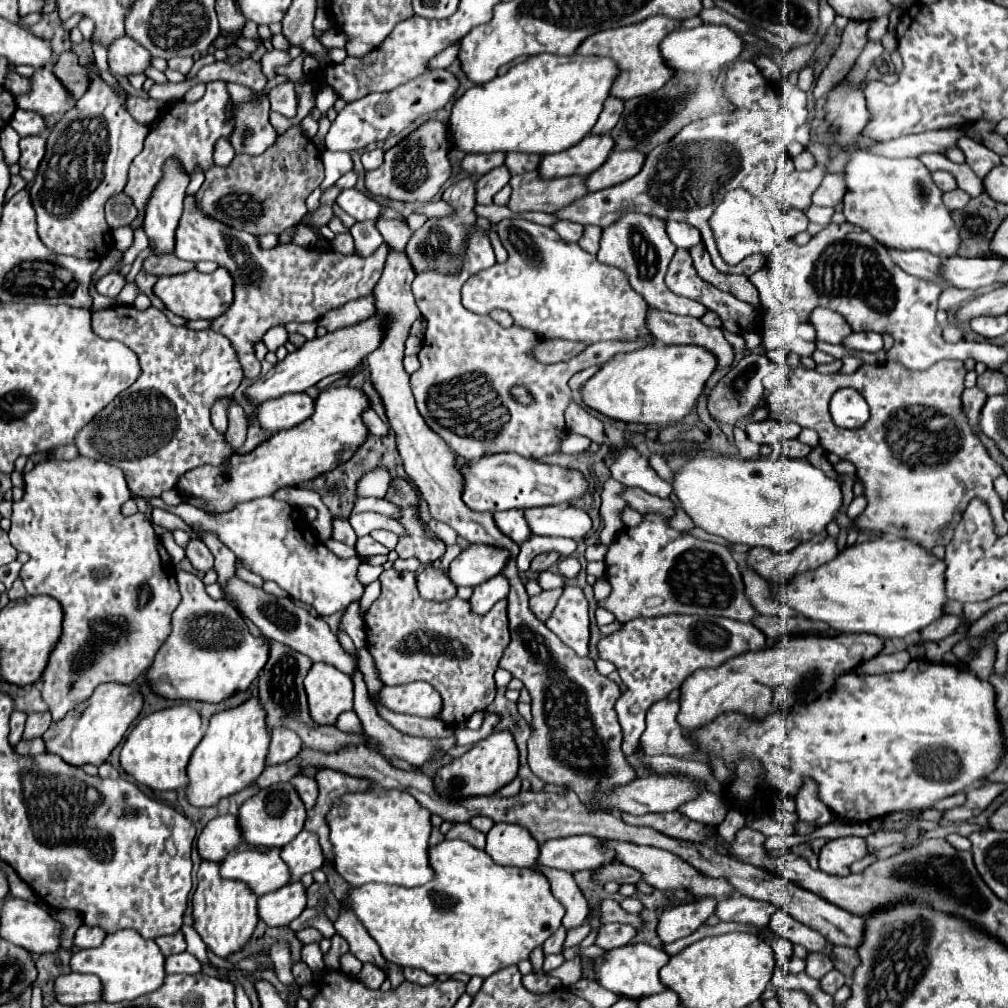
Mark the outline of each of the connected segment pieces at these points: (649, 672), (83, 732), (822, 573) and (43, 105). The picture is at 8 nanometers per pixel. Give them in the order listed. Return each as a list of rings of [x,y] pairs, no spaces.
[[[667,615],[655,619],[633,619],[621,625],[619,631],[603,637],[597,643],[601,659],[611,661],[627,691],[617,699],[617,715],[623,727],[623,753],[633,755],[641,733],[645,731],[645,715],[653,703],[665,699],[673,689],[679,689],[687,675],[697,669],[719,667],[731,657],[749,651],[761,651],[765,635],[751,623],[739,623],[725,617],[695,617]]]
[[[103,683],[95,689],[95,693],[79,703],[63,721],[57,721],[47,729],[43,735],[45,741],[45,751],[59,755],[63,761],[75,767],[83,767],[87,763],[91,765],[101,765],[107,761],[111,751],[117,747],[117,743],[123,739],[125,731],[129,725],[135,721],[143,707],[143,697],[139,691],[127,687],[127,685],[117,685],[117,683]]]
[[[873,539],[855,543],[815,571],[797,575],[773,595],[801,615],[823,621],[841,633],[871,633],[879,637],[905,637],[917,633],[935,623],[937,617],[947,615],[945,605],[951,601],[945,593],[945,561],[911,539]]]
[[[39,69],[31,77],[33,89],[27,95],[19,95],[17,107],[27,111],[37,111],[41,115],[55,115],[55,113],[67,113],[75,107],[75,97],[63,89],[63,83],[55,77],[51,69]]]

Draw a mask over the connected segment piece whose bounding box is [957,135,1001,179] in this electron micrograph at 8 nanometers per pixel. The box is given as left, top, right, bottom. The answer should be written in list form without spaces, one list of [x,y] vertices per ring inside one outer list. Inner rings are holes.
[[[967,135],[957,139],[957,147],[963,151],[967,165],[969,165],[969,167],[977,173],[977,177],[981,177],[981,179],[983,179],[993,167],[997,167],[997,165],[1001,163],[997,153],[993,153],[991,149],[983,147],[981,143],[969,139]]]

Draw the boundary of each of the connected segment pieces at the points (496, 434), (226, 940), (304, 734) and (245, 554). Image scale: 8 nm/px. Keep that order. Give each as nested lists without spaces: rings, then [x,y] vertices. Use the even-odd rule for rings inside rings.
[[[477,229],[477,233],[473,233],[467,243],[465,265],[457,277],[441,275],[435,271],[419,273],[415,277],[411,287],[413,287],[417,307],[427,321],[427,331],[425,331],[423,347],[419,351],[421,367],[411,375],[411,391],[415,395],[417,409],[423,415],[425,423],[437,435],[441,435],[445,443],[465,461],[471,461],[475,457],[487,457],[487,453],[519,453],[521,457],[527,459],[541,459],[545,455],[561,451],[561,441],[567,437],[567,433],[563,433],[563,425],[565,425],[563,411],[571,397],[567,381],[585,367],[603,365],[615,353],[645,347],[649,343],[655,343],[655,339],[649,337],[633,343],[617,343],[617,341],[597,343],[597,345],[589,345],[581,355],[569,361],[543,365],[527,355],[529,349],[539,343],[535,333],[521,327],[503,329],[489,315],[471,313],[461,305],[461,285],[467,281],[467,277],[479,271],[479,267],[491,267],[491,265],[495,265],[493,247],[485,237],[485,231]]]
[[[201,861],[197,871],[197,889],[193,895],[193,915],[195,915],[195,931],[201,935],[205,945],[217,955],[227,957],[239,951],[251,937],[259,915],[257,915],[257,897],[243,885],[243,881],[223,881],[219,877],[219,865],[213,861]]]
[[[269,641],[269,661],[263,667],[263,671],[259,673],[259,697],[261,697],[261,703],[267,711],[267,725],[269,727],[285,725],[301,737],[305,747],[319,749],[319,751],[325,751],[325,753],[337,751],[347,743],[353,743],[353,745],[363,743],[363,739],[359,735],[341,733],[337,727],[331,727],[331,725],[317,725],[309,717],[307,695],[305,695],[305,689],[303,689],[303,679],[305,679],[309,669],[311,669],[309,657],[305,657],[301,653],[295,653],[293,649],[287,649],[285,645],[279,645],[275,641]]]
[[[159,497],[149,499],[153,507],[163,507],[179,515],[187,525],[199,531],[215,533],[239,559],[245,569],[259,573],[263,581],[273,581],[289,593],[289,597],[311,605],[321,617],[345,611],[351,603],[359,601],[365,587],[357,579],[361,565],[359,557],[339,559],[331,553],[315,535],[309,523],[301,515],[295,515],[295,507],[275,497],[261,497],[247,503],[239,503],[233,511],[227,513],[205,513],[189,503],[177,507],[165,505]]]

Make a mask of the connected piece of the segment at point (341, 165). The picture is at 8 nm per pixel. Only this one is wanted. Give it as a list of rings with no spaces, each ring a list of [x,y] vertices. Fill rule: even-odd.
[[[325,150],[321,153],[321,159],[324,165],[325,178],[320,185],[322,191],[334,186],[336,181],[353,168],[351,155],[345,151]]]

